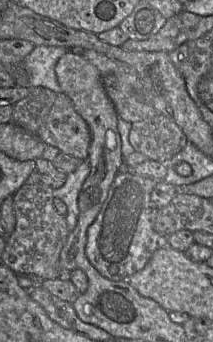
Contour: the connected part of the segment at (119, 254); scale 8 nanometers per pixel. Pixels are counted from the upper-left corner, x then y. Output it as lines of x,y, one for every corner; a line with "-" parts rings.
124,166
115,176
99,213
87,229
85,247
88,260
105,278
127,280
145,267
157,249
166,245
167,236
154,230
159,208
151,201
150,195
157,182

